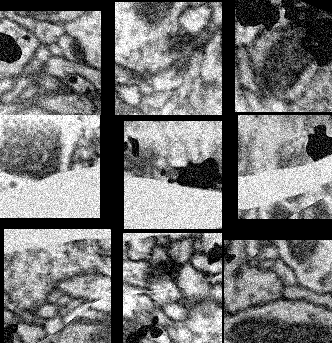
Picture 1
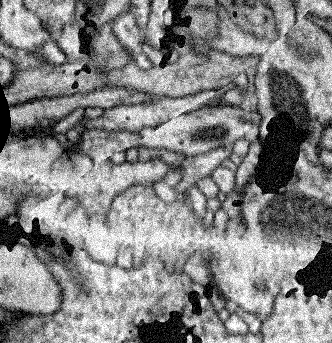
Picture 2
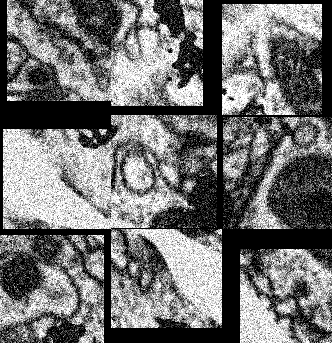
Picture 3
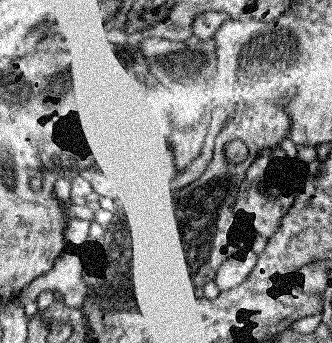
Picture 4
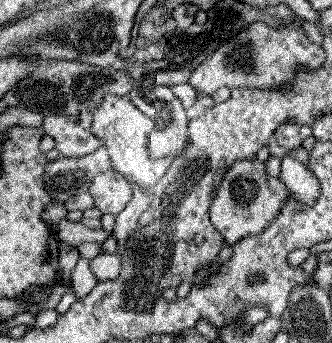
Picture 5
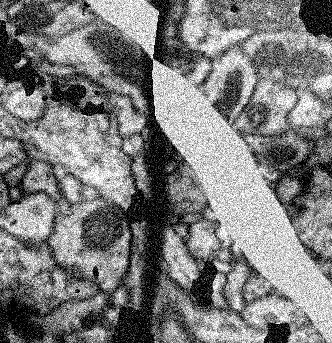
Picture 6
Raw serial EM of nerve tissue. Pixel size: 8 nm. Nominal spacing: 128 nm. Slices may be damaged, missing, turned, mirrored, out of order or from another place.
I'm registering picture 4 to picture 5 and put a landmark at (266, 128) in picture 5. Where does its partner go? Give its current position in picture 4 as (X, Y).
(290, 140)

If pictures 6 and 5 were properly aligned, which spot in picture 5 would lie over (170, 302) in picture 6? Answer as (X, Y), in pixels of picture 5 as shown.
(122, 308)

